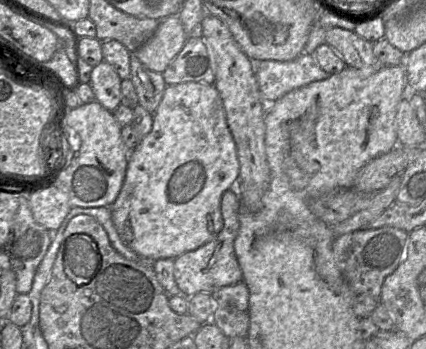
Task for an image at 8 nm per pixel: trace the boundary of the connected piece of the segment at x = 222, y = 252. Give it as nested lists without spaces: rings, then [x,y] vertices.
[[[235,188],[226,190],[220,201],[223,218],[222,230],[213,240],[174,259],[174,279],[186,297],[200,292],[212,294],[223,286],[242,281],[242,271],[234,251],[234,240],[239,230],[240,205],[241,201],[237,190]]]

